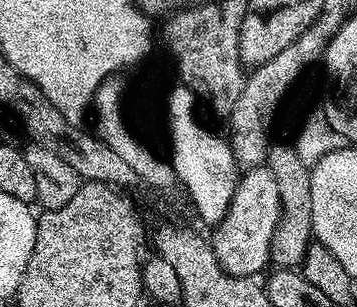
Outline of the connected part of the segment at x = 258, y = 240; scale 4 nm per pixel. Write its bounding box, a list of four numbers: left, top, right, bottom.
[211,167,281,277]

